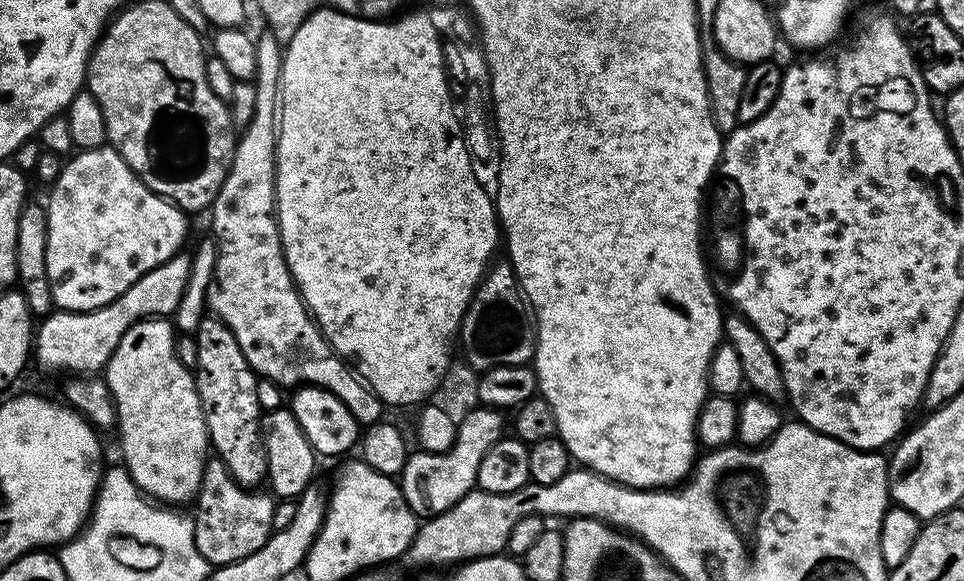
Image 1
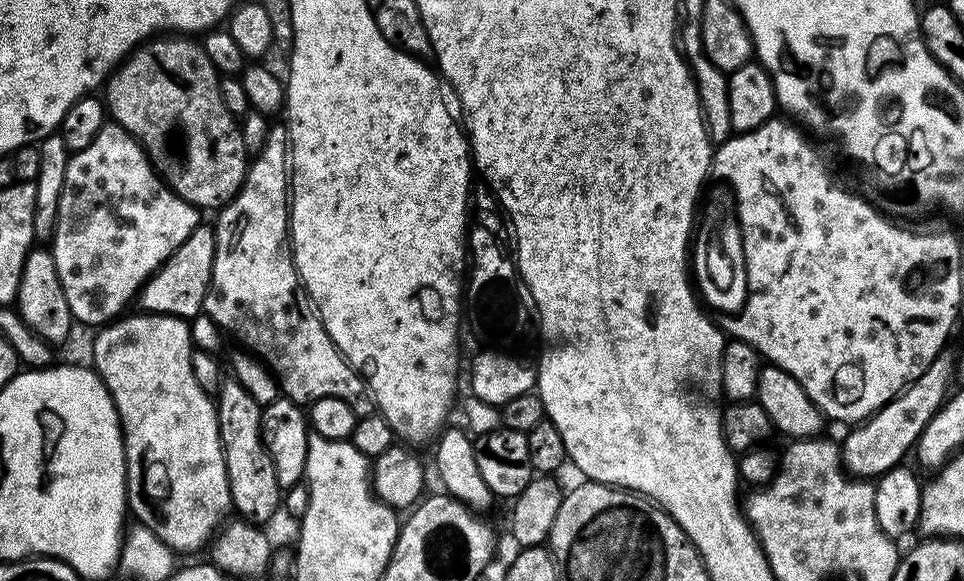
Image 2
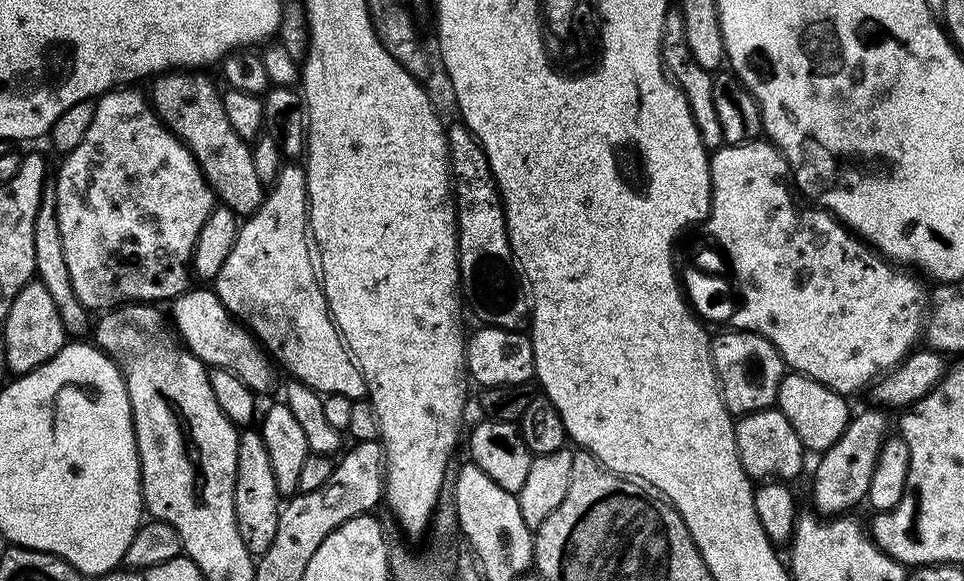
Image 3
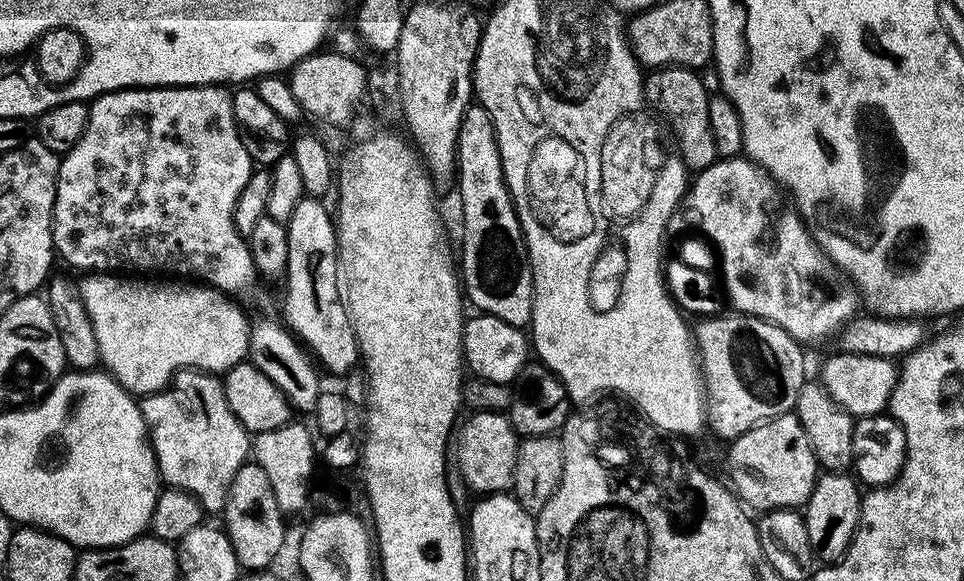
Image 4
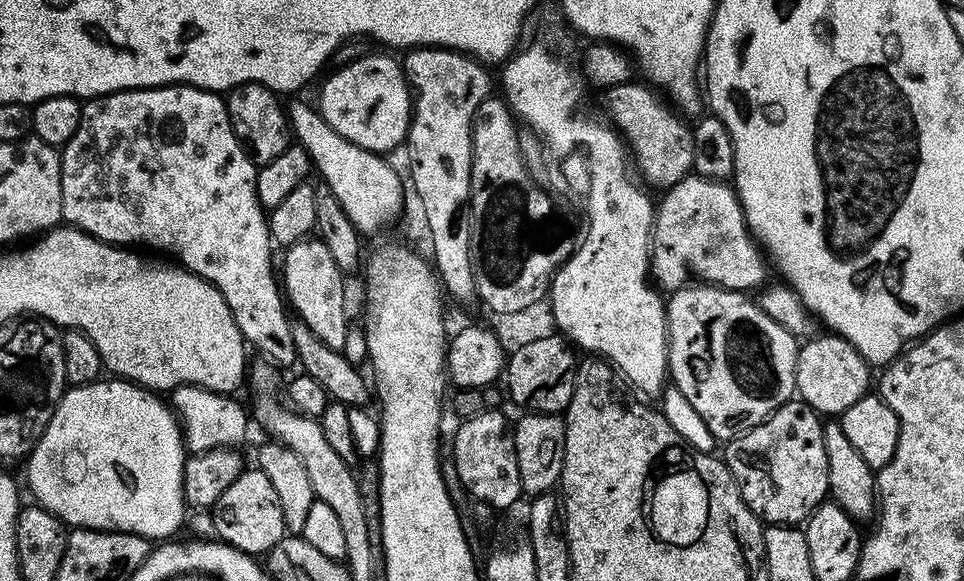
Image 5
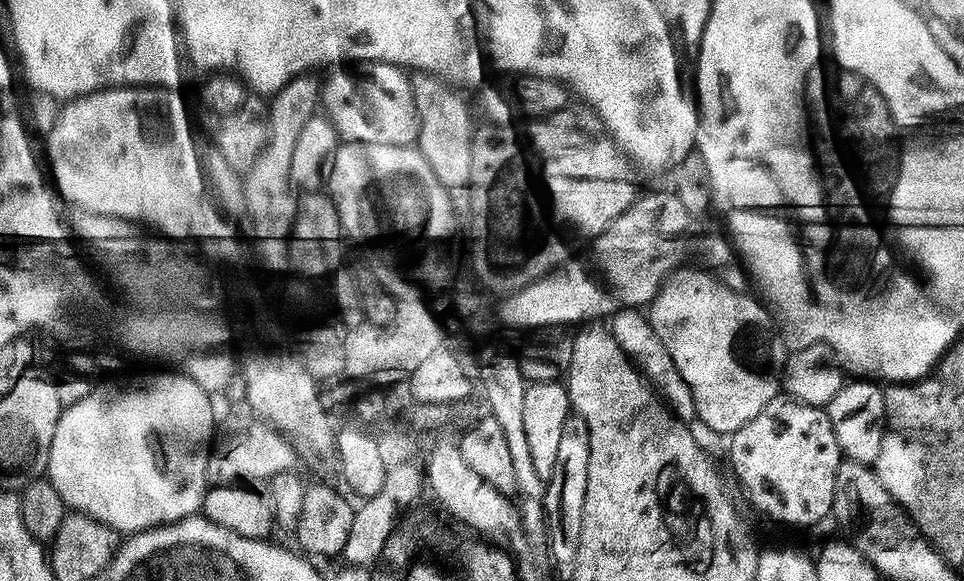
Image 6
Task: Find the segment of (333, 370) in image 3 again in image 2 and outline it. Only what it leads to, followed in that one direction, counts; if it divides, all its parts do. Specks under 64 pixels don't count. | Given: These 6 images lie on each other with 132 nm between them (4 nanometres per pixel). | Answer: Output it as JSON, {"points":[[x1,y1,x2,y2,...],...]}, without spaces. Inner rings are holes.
{"points":[[273,123,269,127,266,134,266,142,262,146,260,152,255,153,254,159,249,163,248,173,244,175,244,185,240,191,223,205,224,208,220,212,220,217,214,223,214,231,216,234,216,253,214,254,214,266,212,267,212,283,208,292,204,296,203,315,210,316,212,321,216,323,217,328,228,332,232,336,237,336,243,347,249,353,255,354,270,369,276,378,279,391,283,393,287,399,294,401,295,404,301,406,310,406,315,400,322,398,338,398,342,402,349,404,356,411,357,417,371,416,374,412,374,401,369,395,369,391,364,383,364,377,353,368,347,360,344,359,340,349,330,338,330,334,324,328,323,322,316,309,313,307,312,301,309,299,307,292,301,285,299,274,296,272,295,262,293,260,292,246,289,241,289,199,290,199,290,163,289,163,289,136,287,127,283,123]]}

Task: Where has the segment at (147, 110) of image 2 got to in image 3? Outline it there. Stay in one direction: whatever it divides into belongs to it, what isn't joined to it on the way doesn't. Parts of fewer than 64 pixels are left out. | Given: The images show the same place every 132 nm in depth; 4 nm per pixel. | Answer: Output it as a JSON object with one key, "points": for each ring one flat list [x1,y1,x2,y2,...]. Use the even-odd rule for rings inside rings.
{"points":[[173,70,151,81,150,103,156,115,184,145,192,151,215,199,223,207,247,218,257,212,265,198,266,186,254,170,254,158,249,141,234,134,234,126,226,118,221,89,216,89,206,77,192,70]]}

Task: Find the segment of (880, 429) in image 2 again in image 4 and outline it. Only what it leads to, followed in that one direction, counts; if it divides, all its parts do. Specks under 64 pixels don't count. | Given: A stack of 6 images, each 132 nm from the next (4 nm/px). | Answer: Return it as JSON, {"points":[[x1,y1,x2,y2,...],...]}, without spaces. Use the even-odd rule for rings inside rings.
{"points":[[825,471,817,479,807,504,802,508,806,534,810,534,812,554,817,561,835,562,846,554,856,533,856,527,860,525,861,499,861,485,847,471]]}

